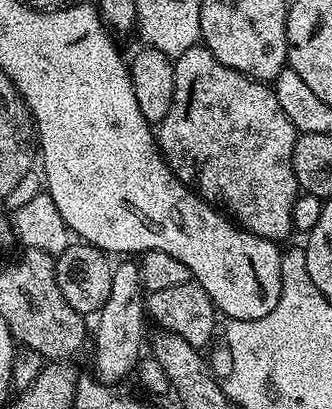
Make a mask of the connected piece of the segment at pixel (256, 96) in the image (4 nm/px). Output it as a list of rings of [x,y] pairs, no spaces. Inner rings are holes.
[[[203,46],[186,50],[181,56],[175,57],[174,63],[176,66],[174,70],[174,98],[170,102],[170,110],[166,114],[166,118],[162,118],[158,125],[160,153],[163,154],[164,161],[168,163],[168,169],[184,185],[192,189],[200,199],[205,200],[207,204],[231,218],[239,227],[244,228],[247,232],[252,232],[255,236],[284,242],[284,239],[290,234],[293,235],[294,232],[292,215],[294,214],[294,202],[298,195],[298,185],[292,159],[298,133],[290,122],[290,118],[286,118],[286,110],[282,110],[282,106],[278,106],[275,87],[269,86],[263,80],[254,80],[251,76],[242,74],[230,66],[224,66],[222,62],[218,62],[218,58],[214,58],[214,54],[210,54],[208,48]]]

